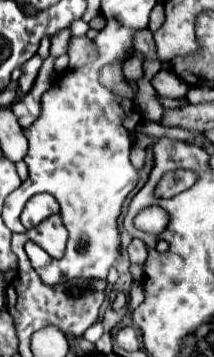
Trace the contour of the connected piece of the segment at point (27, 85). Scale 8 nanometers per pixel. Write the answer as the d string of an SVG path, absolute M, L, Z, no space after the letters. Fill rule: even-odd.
M33 56L27 64L23 64L23 74L21 74L21 78L19 78L19 88L21 88L23 94L31 90L33 82L35 82L35 78L37 78L37 72L39 72L39 68L41 68L41 64L43 64L43 60L41 60L39 56Z

